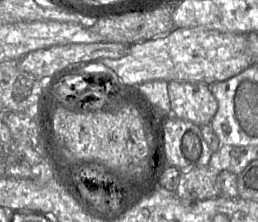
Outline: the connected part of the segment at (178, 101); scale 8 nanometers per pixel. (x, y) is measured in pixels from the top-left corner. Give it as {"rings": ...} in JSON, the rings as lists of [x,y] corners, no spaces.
{"rings":[[[168,82],[172,114],[178,118],[202,126],[211,123],[218,103],[205,82]]]}

